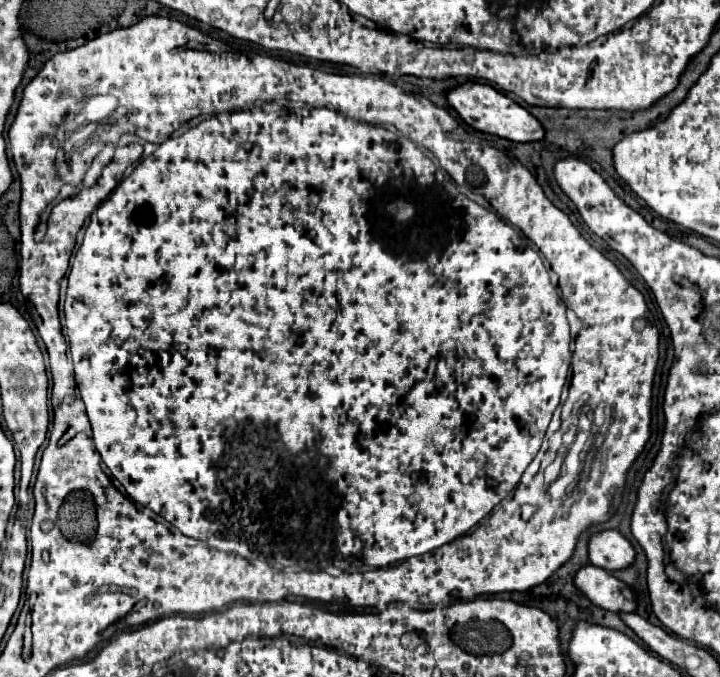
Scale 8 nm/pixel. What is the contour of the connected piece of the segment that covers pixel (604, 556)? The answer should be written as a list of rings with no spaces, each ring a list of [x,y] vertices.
[[[600,530],[588,538],[588,556],[594,566],[620,570],[632,564],[636,552],[618,530]]]

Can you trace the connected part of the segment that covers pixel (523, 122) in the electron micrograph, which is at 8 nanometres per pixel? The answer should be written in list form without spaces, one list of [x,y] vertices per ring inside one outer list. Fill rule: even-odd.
[[[478,82],[458,84],[456,88],[446,92],[446,100],[466,124],[478,124],[480,132],[496,134],[500,138],[508,138],[514,142],[534,142],[544,136],[540,122],[528,110],[524,110],[520,104],[516,104],[514,100],[510,100],[508,96],[504,96],[502,92],[494,90],[488,84]]]

